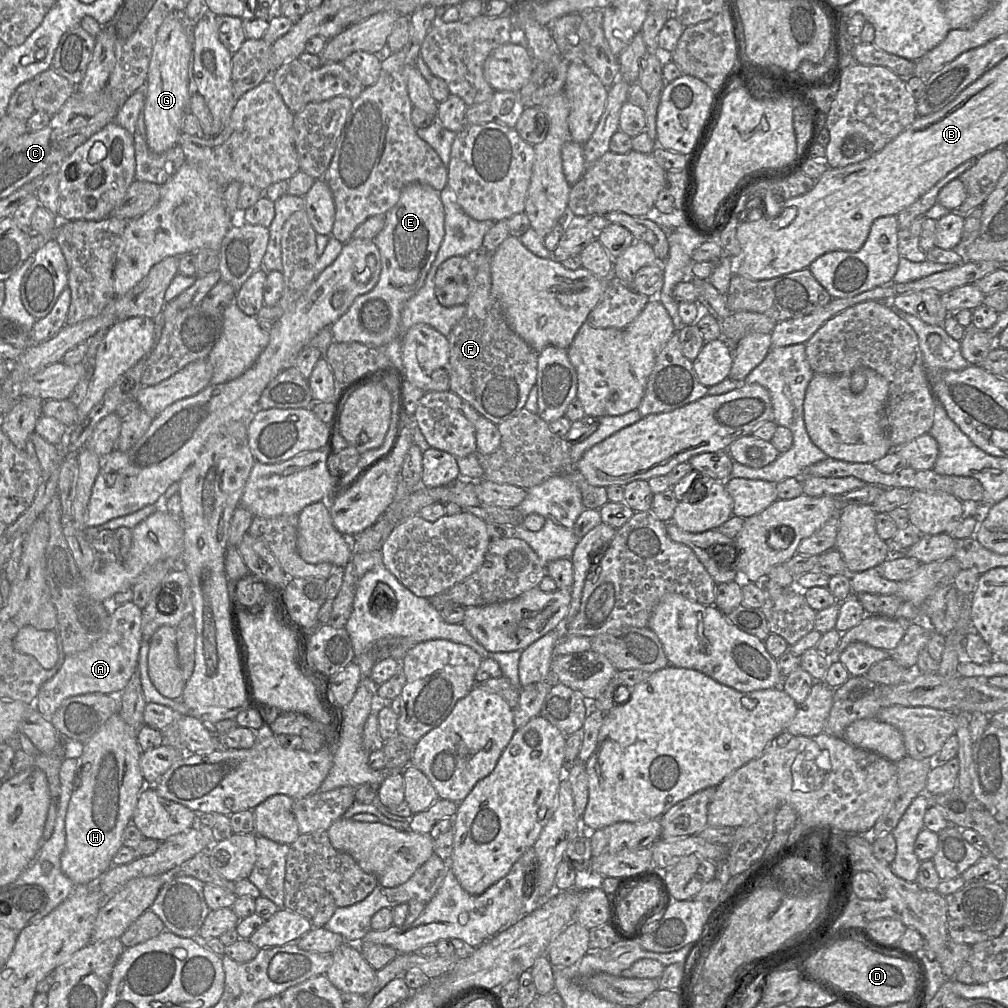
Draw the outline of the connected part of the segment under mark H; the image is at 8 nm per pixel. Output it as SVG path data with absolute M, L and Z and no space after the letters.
M119 713L112 715L106 723L84 744L83 753L81 755L82 773L81 785L72 792L71 800L68 805L66 815L65 829L66 829L66 845L61 855L61 870L69 878L69 880L76 885L87 884L92 881L98 881L99 878L112 866L112 859L122 844L122 834L125 827L131 822L133 813L135 811L138 798L145 787L153 787L148 785L144 780L140 769L140 755L142 751L137 742L137 731L130 727Z

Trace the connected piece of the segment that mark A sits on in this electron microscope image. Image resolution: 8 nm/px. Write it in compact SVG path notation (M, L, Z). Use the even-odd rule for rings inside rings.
M132 601L111 605L110 624L106 634L86 651L66 655L59 671L39 690L34 707L50 721L62 702L72 696L88 693L118 695L138 671L138 658L143 641L141 632L142 609Z

